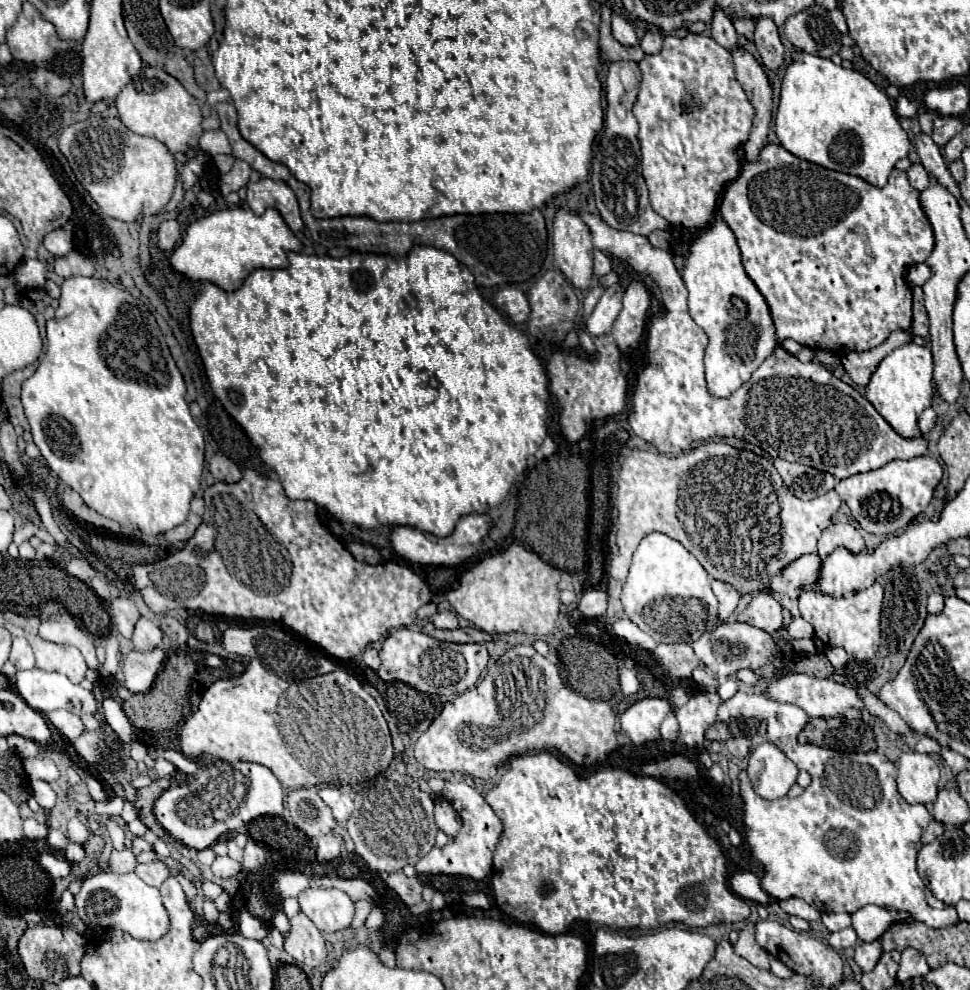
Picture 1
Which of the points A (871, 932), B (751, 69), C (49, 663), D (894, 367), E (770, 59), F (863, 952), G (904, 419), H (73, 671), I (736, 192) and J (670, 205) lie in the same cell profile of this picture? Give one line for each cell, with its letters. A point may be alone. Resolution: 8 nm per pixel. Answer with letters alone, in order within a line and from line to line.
A
B
C H
D G
E
F
I
J

